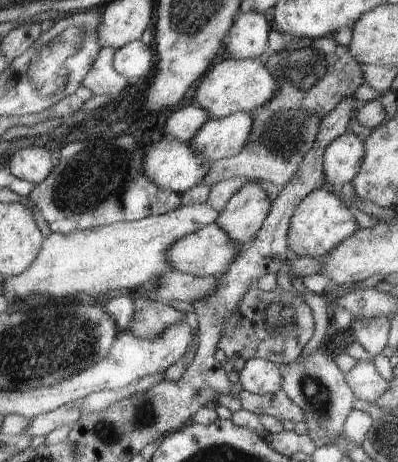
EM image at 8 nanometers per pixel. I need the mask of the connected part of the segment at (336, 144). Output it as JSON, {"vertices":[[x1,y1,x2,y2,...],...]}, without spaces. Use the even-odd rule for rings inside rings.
{"vertices":[[346,131,333,140,323,154,325,181,330,186,340,187,358,174,365,150,362,137]]}

